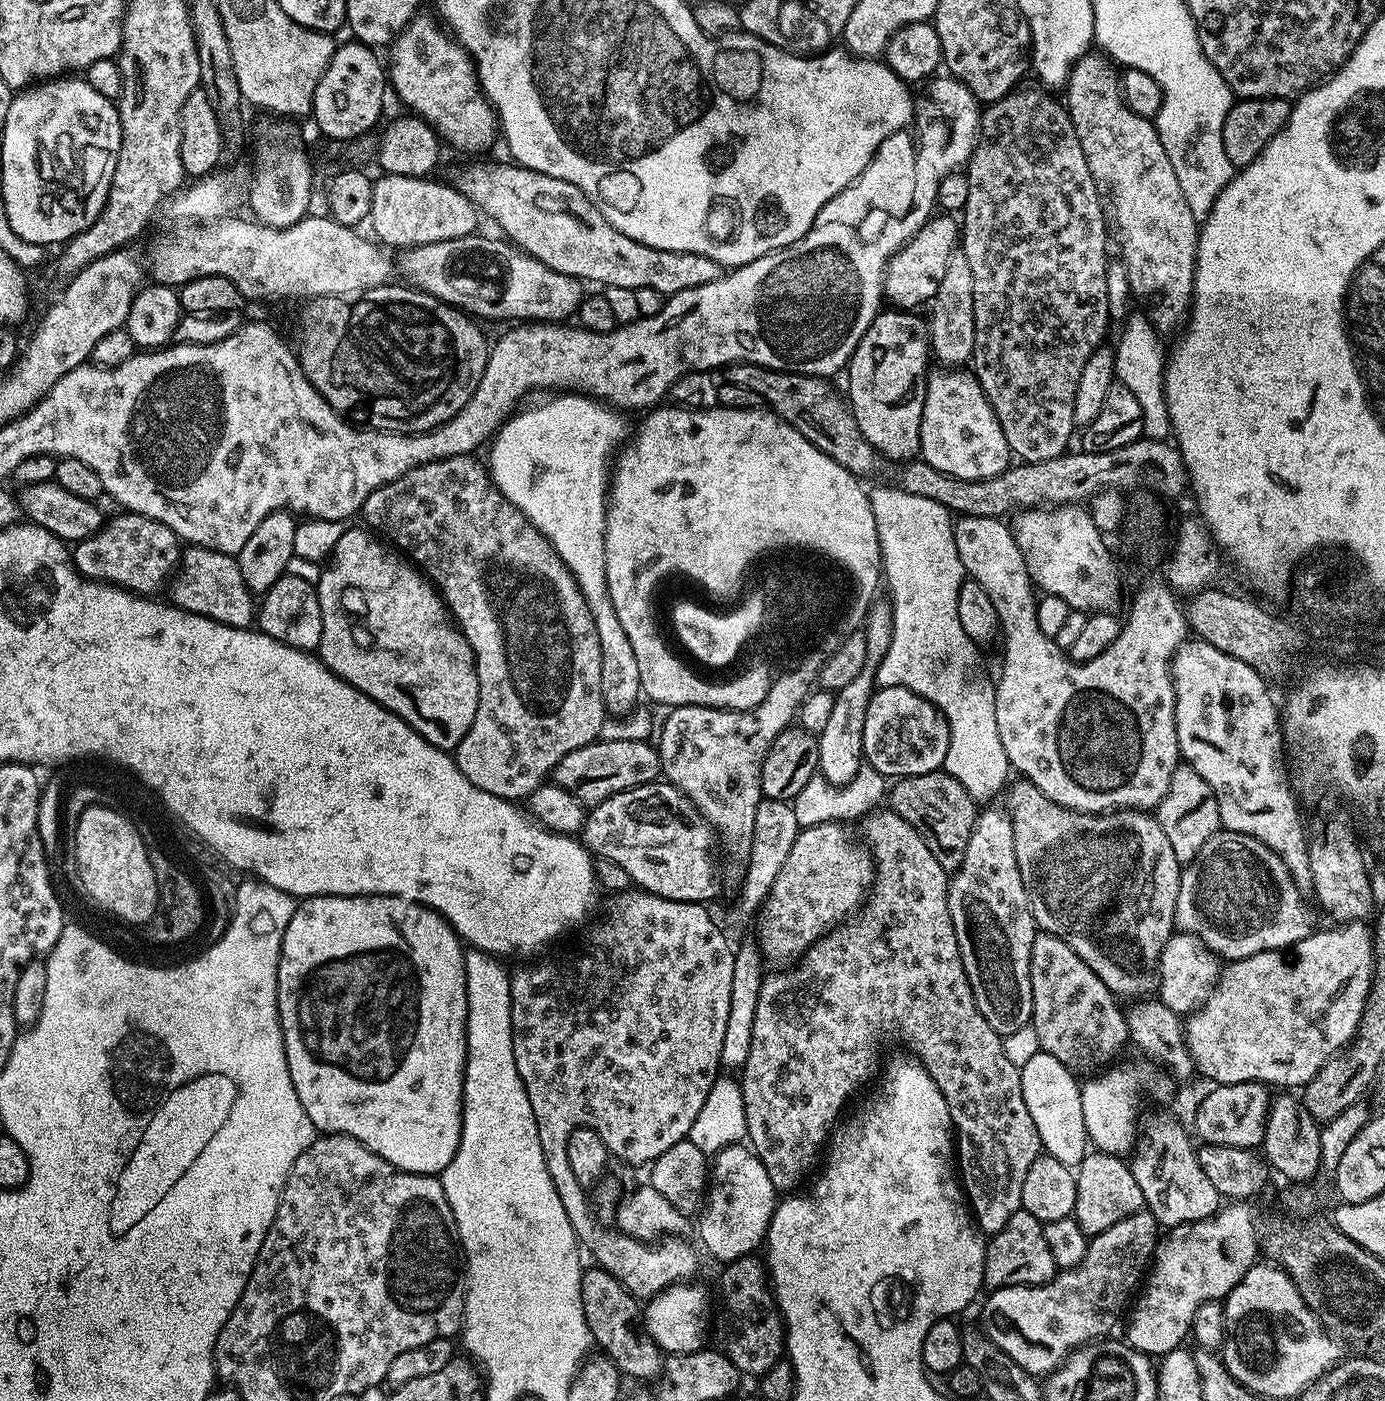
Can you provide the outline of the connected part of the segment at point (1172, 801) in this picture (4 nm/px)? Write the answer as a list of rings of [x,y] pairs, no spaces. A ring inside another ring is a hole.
[[[1183,762],[1174,770],[1174,778],[1170,778],[1170,786],[1162,802],[1154,810],[1154,815],[1166,833],[1170,847],[1174,849],[1174,858],[1178,858],[1181,866],[1191,864],[1202,846],[1206,846],[1212,835],[1222,828],[1218,814],[1218,798],[1214,798],[1214,790],[1206,786],[1206,781],[1200,777],[1198,770]]]

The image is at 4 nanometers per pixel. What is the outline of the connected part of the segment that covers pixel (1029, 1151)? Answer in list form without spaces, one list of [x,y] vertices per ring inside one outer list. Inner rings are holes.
[[[873,810],[863,817],[863,824],[862,839],[868,845],[868,851],[872,853],[872,861],[876,864],[876,879],[866,903],[859,909],[855,918],[833,927],[825,932],[815,944],[810,945],[795,966],[776,970],[773,976],[765,975],[761,982],[749,1057],[746,1058],[742,1069],[744,1077],[739,1077],[738,1080],[745,1102],[748,1132],[746,1140],[752,1151],[759,1156],[762,1166],[766,1166],[766,1174],[770,1174],[770,1182],[776,1189],[799,1189],[796,1187],[799,1186],[800,1179],[811,1170],[816,1155],[819,1152],[821,1155],[822,1149],[829,1143],[830,1133],[840,1114],[840,1107],[875,1074],[876,1063],[880,1060],[880,1036],[886,1035],[887,1032],[900,1032],[901,1038],[908,1043],[909,1050],[913,1052],[909,1053],[927,1070],[930,1078],[934,1078],[938,1090],[942,1090],[942,1098],[946,1098],[954,1136],[958,1141],[958,1175],[962,1181],[964,1195],[971,1207],[972,1215],[976,1217],[976,1224],[980,1227],[980,1231],[991,1234],[1002,1230],[1002,1226],[1006,1226],[1006,1222],[1010,1222],[1010,1218],[1014,1218],[1014,1214],[1021,1211],[1022,1184],[1026,1179],[1026,1172],[1033,1165],[1034,1160],[1042,1155],[1038,1130],[1035,1129],[1034,1121],[1030,1118],[1026,1101],[1022,1096],[1020,1068],[1010,1062],[1006,1056],[1002,1037],[994,1031],[990,1022],[986,1022],[986,1018],[982,1018],[982,1010],[978,1010],[978,1002],[974,1002],[972,987],[966,978],[966,970],[962,966],[958,938],[954,934],[954,922],[950,918],[949,872],[940,865],[938,858],[934,858],[934,854],[930,854],[930,846],[922,842],[922,834],[918,834],[918,830],[914,830],[914,826],[910,826],[910,822],[906,822],[906,818],[902,818],[898,813],[891,810]]]

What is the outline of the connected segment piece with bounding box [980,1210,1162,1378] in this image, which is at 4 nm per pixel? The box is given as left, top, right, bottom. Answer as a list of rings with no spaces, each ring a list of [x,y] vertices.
[[[1145,1210],[1130,1214],[1130,1218],[1122,1218],[1122,1222],[1114,1222],[1110,1230],[1102,1230],[1102,1234],[1091,1237],[1088,1249],[1077,1267],[1071,1270],[1057,1271],[1052,1279],[1044,1284],[1019,1284],[1009,1288],[998,1288],[991,1293],[992,1297],[984,1304],[984,1313],[980,1320],[982,1331],[990,1337],[994,1346],[1001,1348],[1029,1376],[1047,1377],[1068,1357],[1087,1344],[1107,1337],[1108,1332],[1125,1315],[1150,1261],[1156,1250],[1161,1225],[1157,1224],[1152,1213]]]

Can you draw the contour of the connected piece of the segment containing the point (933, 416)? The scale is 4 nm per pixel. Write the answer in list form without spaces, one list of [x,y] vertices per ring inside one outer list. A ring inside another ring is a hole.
[[[966,370],[939,371],[933,371],[928,377],[926,402],[922,406],[920,435],[922,459],[930,466],[934,466],[934,470],[942,470],[942,474],[963,480],[985,480],[1008,471],[1013,455],[1008,448],[1006,434],[1002,434],[1002,426],[975,375],[971,371],[964,372]]]

